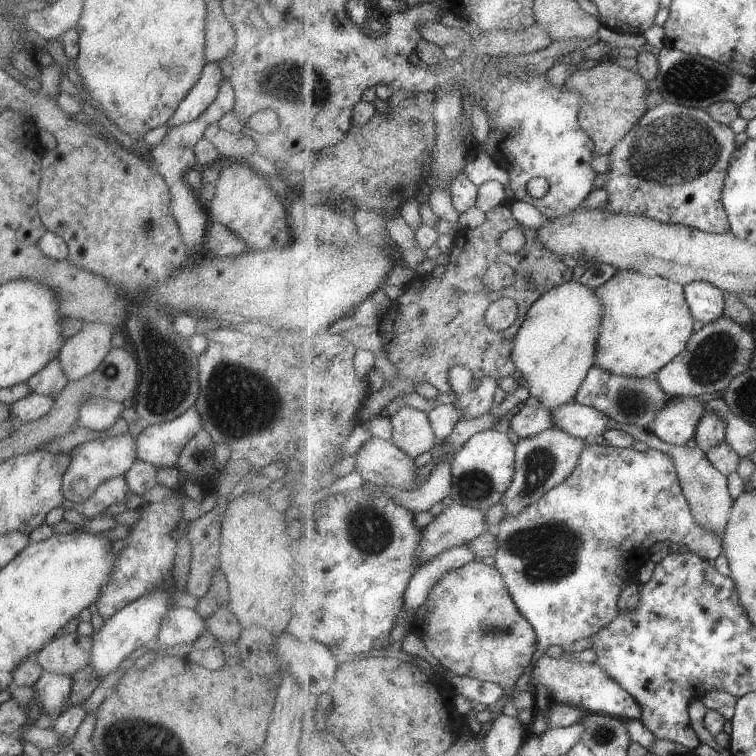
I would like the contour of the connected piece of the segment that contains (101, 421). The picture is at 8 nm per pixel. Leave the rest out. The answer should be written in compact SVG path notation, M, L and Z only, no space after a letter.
M88 399L79 411L79 426L88 430L108 430L122 416L124 405L110 399Z

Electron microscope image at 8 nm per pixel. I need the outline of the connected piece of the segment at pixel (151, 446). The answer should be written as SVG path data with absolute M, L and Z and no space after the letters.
M196 406L174 420L145 425L135 438L138 461L152 463L158 467L174 467L181 450L203 429L202 417Z

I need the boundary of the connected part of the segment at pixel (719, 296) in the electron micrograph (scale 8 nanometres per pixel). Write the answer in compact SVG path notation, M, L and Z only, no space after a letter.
M705 280L691 282L685 288L698 322L701 320L707 325L725 314L727 295L723 288Z

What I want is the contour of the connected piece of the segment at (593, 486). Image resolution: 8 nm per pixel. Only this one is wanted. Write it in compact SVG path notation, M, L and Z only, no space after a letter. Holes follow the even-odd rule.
M588 440L585 448L578 468L566 482L553 488L526 511L515 517L506 517L497 526L499 551L495 556L495 565L503 572L520 610L535 626L539 634L539 649L516 688L511 688L510 693L506 693L495 705L488 706L492 708L494 716L502 714L505 700L512 700L516 691L536 692L531 683L533 668L550 645L565 647L582 638L594 637L616 620L622 611L623 592L636 582L640 568L650 560L652 548L658 542L670 540L678 542L680 546L684 544L690 548L690 552L711 561L724 555L724 539L702 527L695 519L691 501L683 489L683 482L679 479L679 472L676 472L670 454L662 454L662 460L658 449L634 450L633 447L620 448L592 440ZM660 474L668 474L670 480L660 480ZM634 550L638 550L640 560L634 560Z

